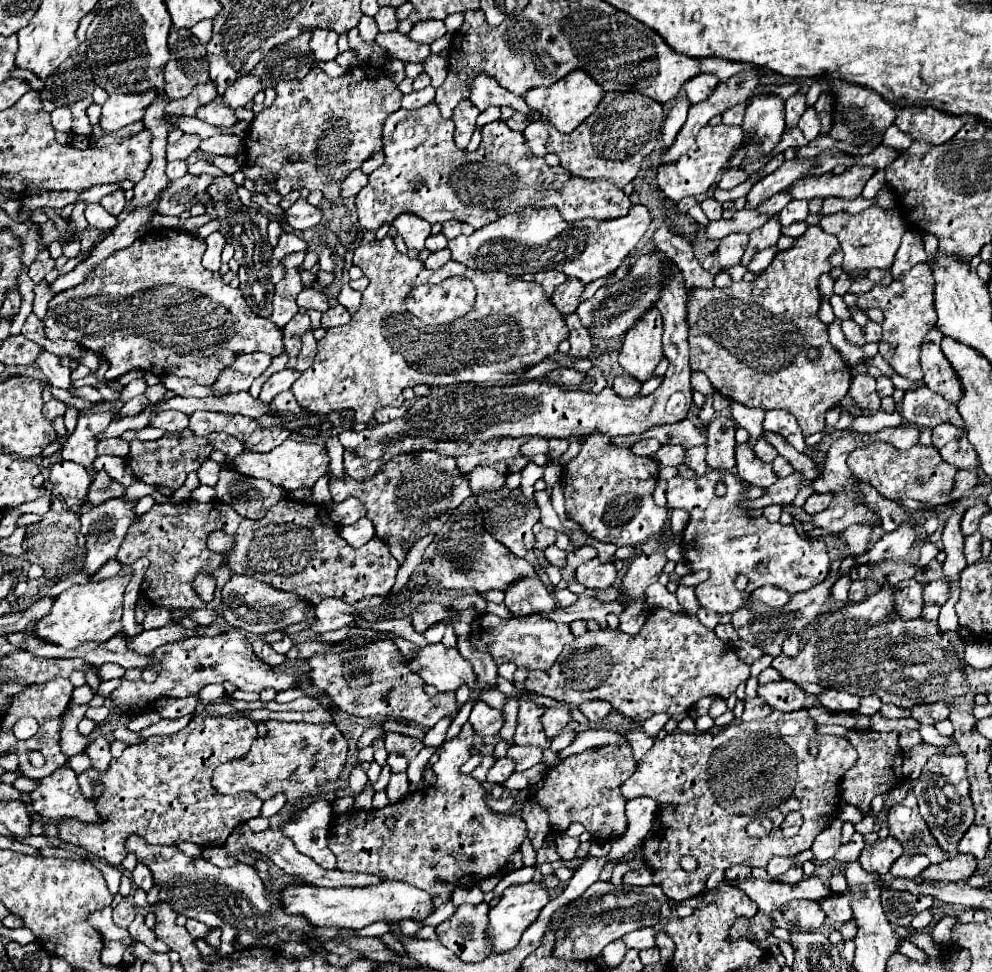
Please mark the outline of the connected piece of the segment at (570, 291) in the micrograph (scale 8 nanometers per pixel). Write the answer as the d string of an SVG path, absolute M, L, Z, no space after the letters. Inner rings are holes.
M567 276L567 280L553 292L551 302L561 314L571 314L579 306L583 290L585 290L585 284L581 284L581 280L571 280Z

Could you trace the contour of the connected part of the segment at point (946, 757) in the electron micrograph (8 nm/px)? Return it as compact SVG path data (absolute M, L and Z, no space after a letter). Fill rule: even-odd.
M943 750L943 754L935 754L927 758L927 764L921 770L921 776L915 782L913 794L919 802L919 812L925 818L931 834L935 836L937 844L949 854L957 854L957 842L965 834L965 830L973 824L973 804L969 798L969 780L965 774L967 760L961 752Z

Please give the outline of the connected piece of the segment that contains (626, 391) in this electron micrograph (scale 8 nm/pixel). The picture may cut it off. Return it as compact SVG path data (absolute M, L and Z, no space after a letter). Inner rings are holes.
M621 374L613 380L613 390L621 398L635 398L641 390L641 384L637 380L633 380L629 374Z

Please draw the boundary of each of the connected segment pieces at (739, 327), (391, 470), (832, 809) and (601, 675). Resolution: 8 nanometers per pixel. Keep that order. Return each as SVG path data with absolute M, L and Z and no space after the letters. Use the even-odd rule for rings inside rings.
M809 226L807 232L799 238L795 238L793 246L789 250L783 250L783 252L777 252L777 256L773 258L773 262L769 264L767 270L763 270L753 282L737 282L733 284L731 288L725 288L725 290L719 290L719 288L713 288L713 290L689 290L687 292L687 324L689 324L689 346L691 346L691 370L701 370L707 374L707 378L711 380L713 388L717 392L721 392L725 398L729 400L735 400L735 402L741 402L749 408L783 408L787 412L791 412L801 430L803 430L803 436L809 436L809 434L815 434L815 432L821 432L825 428L825 412L839 406L841 400L847 396L849 392L849 384L851 384L851 368L843 362L841 354L829 344L829 338L827 338L827 324L819 320L817 312L819 312L819 304L821 304L821 296L819 296L819 276L821 274L827 274L831 272L831 264L829 264L829 258L839 250L839 240L833 236L833 234L827 234L823 232L819 226ZM807 348L819 348L821 352L821 358L817 362L811 362L807 358Z
M427 450L399 454L391 458L373 478L363 482L355 482L349 476L345 476L343 480L331 476L329 490L335 502L355 496L365 504L367 518L375 524L377 536L389 544L391 554L393 558L397 558L399 564L403 564L407 558L405 540L409 540L409 544L415 544L423 536L437 532L449 518L449 512L473 494L469 488L469 480L457 470L455 458ZM419 510L441 510L441 518L427 518L427 512L423 518L423 512Z
M807 708L797 712L777 712L773 710L765 720L759 722L737 722L727 728L711 732L693 734L667 734L663 740L655 740L649 752L637 762L637 772L623 784L623 796L651 796L657 800L659 808L655 814L653 828L645 836L645 862L653 868L653 884L659 884L667 898L683 902L699 894L713 870L727 870L735 864L761 866L765 868L775 856L795 856L801 850L811 848L815 836L827 828L839 814L839 780L845 770L857 760L855 748L847 738L829 736L817 732L817 722L809 716ZM811 738L819 740L819 752L809 752ZM797 810L803 816L803 826L797 836L785 838L779 830L787 812ZM755 818L769 818L773 830L765 838L749 838L745 826ZM681 856L697 858L697 868L687 872L679 866Z
M655 608L639 634L623 634L621 630L597 630L579 636L573 648L563 650L551 670L531 670L525 680L525 690L541 696L549 696L553 700L563 700L579 706L583 700L607 700L615 710L623 716L629 716L637 722L647 720L653 714L667 712L679 714L697 704L703 696L721 696L727 698L735 688L749 678L749 666L741 662L735 650L717 638L717 634L705 628L697 616L689 616L683 612L669 612L665 608Z

